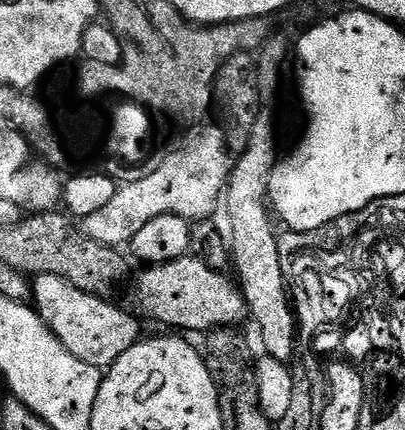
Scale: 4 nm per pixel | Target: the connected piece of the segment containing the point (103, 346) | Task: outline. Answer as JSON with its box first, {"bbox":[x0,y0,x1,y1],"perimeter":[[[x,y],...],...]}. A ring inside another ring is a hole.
{"bbox":[30,272,141,370],"perimeter":[[[49,272],[37,275],[31,281],[30,296],[33,301],[36,299],[34,307],[44,325],[55,334],[58,342],[62,342],[62,346],[66,346],[66,350],[70,350],[70,354],[82,358],[86,366],[107,370],[126,354],[130,345],[141,339],[141,321],[131,311],[123,312],[118,305],[104,300],[108,298],[103,295],[82,290],[61,276]]]}

